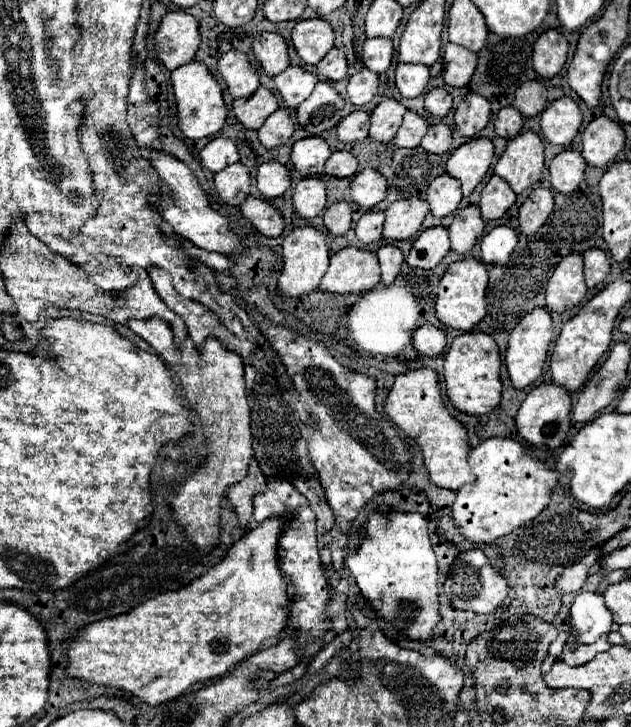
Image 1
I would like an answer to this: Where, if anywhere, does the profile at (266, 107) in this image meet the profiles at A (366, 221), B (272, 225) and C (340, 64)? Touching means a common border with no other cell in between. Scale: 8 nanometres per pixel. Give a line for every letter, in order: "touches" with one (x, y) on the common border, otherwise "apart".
A: apart
B: apart
C: apart

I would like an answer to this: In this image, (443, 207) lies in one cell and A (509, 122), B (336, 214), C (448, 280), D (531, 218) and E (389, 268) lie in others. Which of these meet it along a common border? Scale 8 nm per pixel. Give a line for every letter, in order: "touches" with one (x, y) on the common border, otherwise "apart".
A: apart
B: apart
C: apart
D: apart
E: apart

